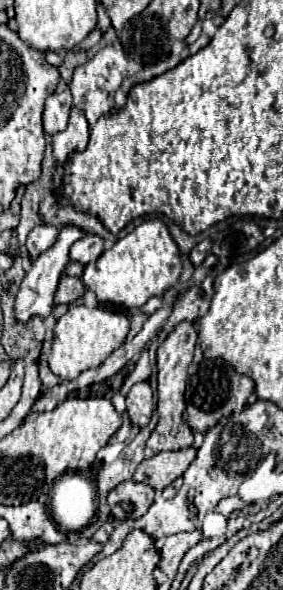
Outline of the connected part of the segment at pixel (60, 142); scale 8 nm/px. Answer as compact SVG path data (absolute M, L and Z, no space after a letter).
M74 107L70 113L70 123L68 129L64 133L56 133L52 137L52 149L54 149L54 157L60 165L64 165L70 157L70 153L76 151L84 151L88 147L88 121L84 119L84 115Z

